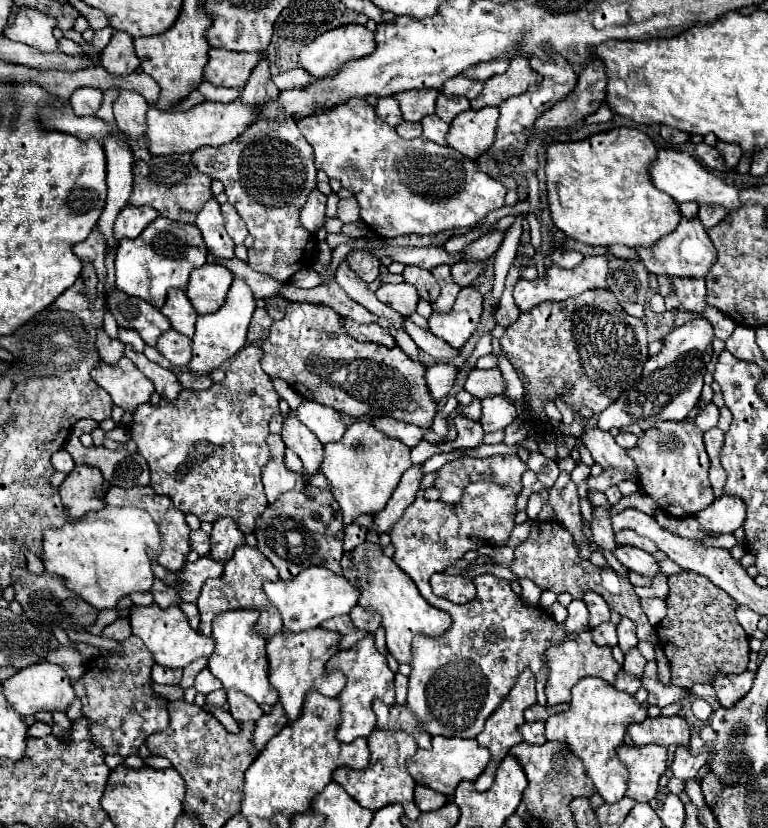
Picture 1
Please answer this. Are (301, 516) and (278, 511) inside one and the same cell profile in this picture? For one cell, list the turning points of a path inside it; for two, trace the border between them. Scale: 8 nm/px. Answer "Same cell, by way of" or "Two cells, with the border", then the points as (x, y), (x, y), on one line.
Same cell, by way of (290, 510)

